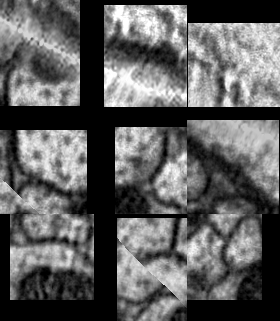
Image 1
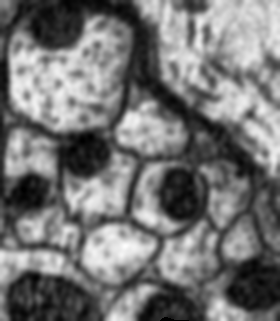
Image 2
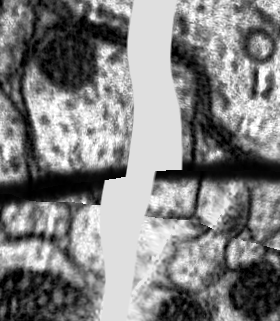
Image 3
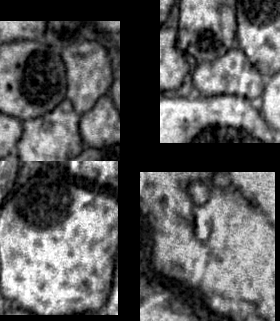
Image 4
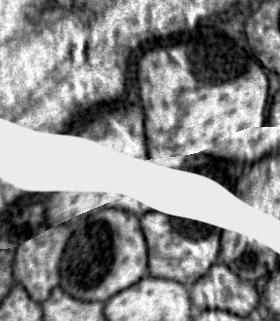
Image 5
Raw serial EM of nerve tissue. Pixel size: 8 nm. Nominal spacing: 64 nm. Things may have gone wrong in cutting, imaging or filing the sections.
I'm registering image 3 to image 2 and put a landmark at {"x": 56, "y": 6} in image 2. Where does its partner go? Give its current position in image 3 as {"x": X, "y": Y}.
{"x": 61, "y": 40}

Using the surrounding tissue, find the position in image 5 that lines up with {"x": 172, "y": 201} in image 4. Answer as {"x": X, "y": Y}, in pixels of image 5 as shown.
{"x": 108, "y": 33}

